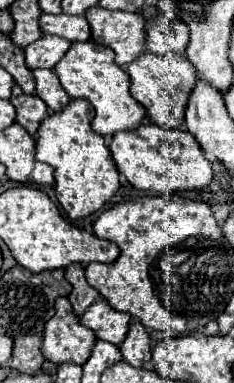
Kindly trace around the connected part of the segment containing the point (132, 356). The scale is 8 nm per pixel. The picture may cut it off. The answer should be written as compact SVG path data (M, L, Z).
M132 323L130 331L120 345L122 359L128 361L134 367L148 367L152 361L152 349L150 349L150 335L144 325Z

